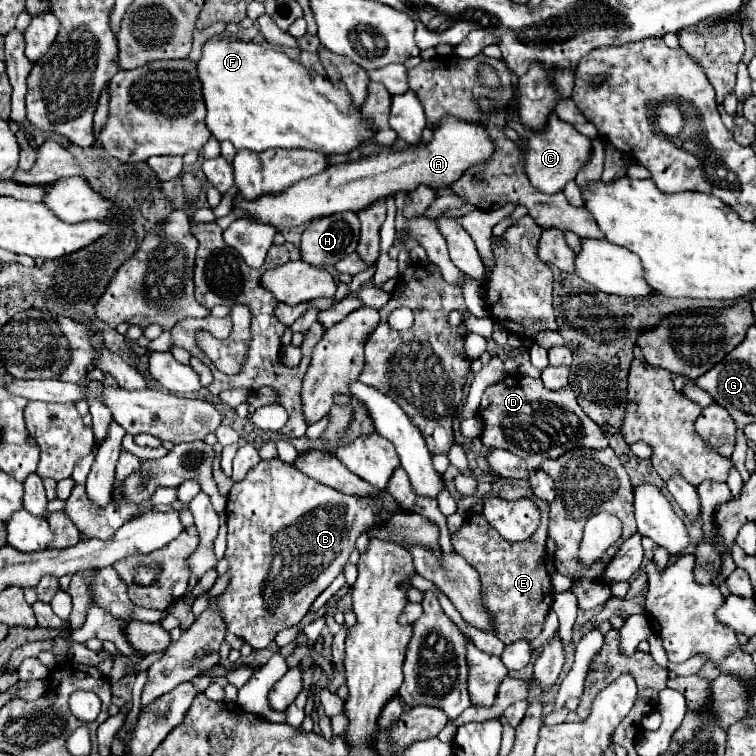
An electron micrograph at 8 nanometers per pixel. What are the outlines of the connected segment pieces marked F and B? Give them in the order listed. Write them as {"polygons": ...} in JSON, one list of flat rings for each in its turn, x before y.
{"polygons":[[[214,35,202,45,202,55,196,61,198,79,206,103,206,127,222,143,230,141,236,149,264,151,270,147,304,147,316,149,326,155,350,153,372,137,372,127,366,123,358,109,352,107,346,87,332,85,312,69,292,61,282,51,274,51,262,43,240,41,234,35]],[[278,457,276,459,268,459,268,461,260,461,246,477,244,481,240,483,234,483,230,495,228,495,228,505,226,505,226,515,228,515,228,547,226,547,226,561,228,561,228,575,230,575,230,581,228,581,228,587,218,595,214,597,212,601,208,601,208,607,216,605,226,627,238,635,240,639,244,639,246,643,250,643,254,649,262,649,262,647,268,647,274,637,278,635,278,631,286,629,286,627,294,627,302,621,302,617,308,613,310,605,314,603,314,599,332,583,332,579,344,569,344,565,348,563,348,557,350,553,354,551,354,543,356,539,360,537,360,533,370,527,374,523,374,515,378,515,378,507,376,503,366,503,366,499,354,499,354,495,342,495,340,491,332,489,332,487,326,487,306,475,302,475,296,467,280,461]]]}

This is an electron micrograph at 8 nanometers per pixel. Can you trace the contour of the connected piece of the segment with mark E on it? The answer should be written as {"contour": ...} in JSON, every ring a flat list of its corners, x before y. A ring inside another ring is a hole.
{"contour":[[505,485,499,496,508,501,515,501,522,497,530,497,542,511,540,529,526,541,510,543,504,541,480,513,466,517,464,525,452,535,454,549,462,555,472,567,478,569,484,603,488,611,496,619,496,635,500,641,514,643,516,639,534,639,540,635,544,627,544,619,552,607,554,591,550,583,550,575,546,571,546,539,548,539,548,521,550,521,550,505,542,505,540,499,532,493,530,487]]}

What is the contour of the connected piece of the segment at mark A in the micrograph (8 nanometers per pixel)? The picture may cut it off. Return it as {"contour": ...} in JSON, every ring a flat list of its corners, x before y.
{"contour":[[444,117,436,131,434,137,428,145,420,143,418,147,394,151,394,149,384,149,376,155,364,155,364,157,354,157,344,163,330,165,324,173,302,179,300,183,294,183,280,195,264,195,256,201,242,201,238,199,234,207,246,209,250,217,270,223,276,229,286,229,286,227,296,227,306,221,334,215,340,211,358,211,368,207,380,197,394,195,398,191,412,191,420,183,428,187,448,187,452,181,456,181,470,165,478,161,486,161,492,153,492,141,480,127,480,123,468,123,456,117]]}

